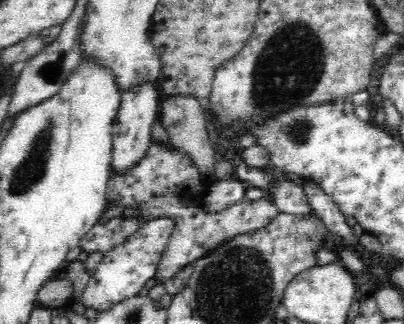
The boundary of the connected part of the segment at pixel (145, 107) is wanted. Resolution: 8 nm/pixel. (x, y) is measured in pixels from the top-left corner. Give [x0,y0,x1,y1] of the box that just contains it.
[111,79,163,170]

